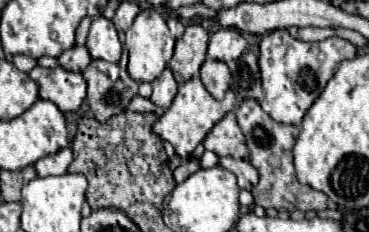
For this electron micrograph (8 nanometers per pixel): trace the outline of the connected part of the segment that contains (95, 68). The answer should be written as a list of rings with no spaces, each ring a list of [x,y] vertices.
[[[93,59],[83,71],[83,77],[87,81],[87,105],[101,123],[125,111],[137,95],[139,83],[115,63]]]

